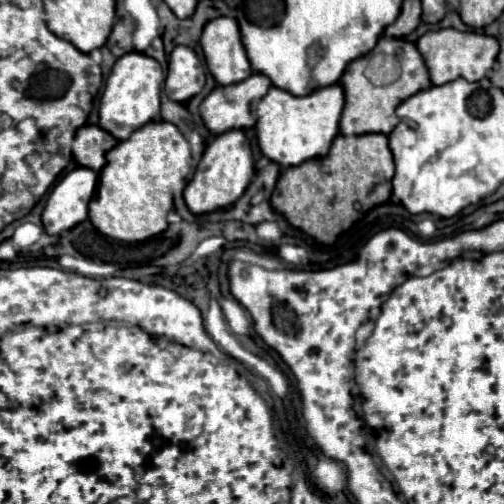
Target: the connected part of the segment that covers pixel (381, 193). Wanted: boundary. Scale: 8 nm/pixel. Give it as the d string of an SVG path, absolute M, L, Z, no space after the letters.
M365 134L365 136L337 136L333 140L333 148L325 158L319 158L313 166L313 162L307 162L305 166L297 168L287 168L273 194L271 194L271 206L275 212L283 214L287 222L311 238L315 238L319 244L333 244L337 236L345 230L351 228L353 224L353 204L359 202L363 210L371 210L379 204L385 204L391 196L391 178L395 174L395 164L393 164L393 154L387 144L387 136L381 134Z

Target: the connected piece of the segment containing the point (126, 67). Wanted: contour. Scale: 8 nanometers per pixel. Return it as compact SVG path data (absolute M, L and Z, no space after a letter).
M129 52L121 56L115 62L101 94L99 126L113 134L117 140L127 140L137 128L155 120L155 116L159 114L159 92L163 80L163 70L157 60L139 52Z

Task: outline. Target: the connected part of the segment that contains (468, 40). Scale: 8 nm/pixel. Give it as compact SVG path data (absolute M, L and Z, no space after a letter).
M455 28L431 30L417 40L417 50L423 56L423 60L429 68L431 82L435 86L447 84L457 78L465 78L469 82L477 82L477 80L485 78L497 58L497 48L499 48L499 44L497 44L497 38L493 38L493 36L477 34L477 32L459 32Z

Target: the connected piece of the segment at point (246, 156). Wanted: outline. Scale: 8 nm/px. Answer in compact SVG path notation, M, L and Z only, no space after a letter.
M241 130L219 134L207 146L193 180L187 184L183 192L185 204L193 214L207 214L225 208L243 196L253 176L255 176L254 160L249 144L245 140L245 134Z

